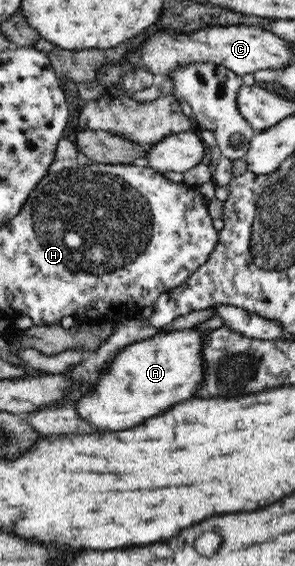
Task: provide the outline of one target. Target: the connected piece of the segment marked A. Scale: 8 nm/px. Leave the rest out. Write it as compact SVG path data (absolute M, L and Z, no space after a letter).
M178 328L174 331L156 332L148 339L142 339L124 347L116 352L104 365L104 370L96 381L90 384L90 389L81 393L80 399L76 401L76 411L79 417L100 429L110 431L122 431L130 429L134 425L144 423L146 419L152 419L156 415L163 415L172 409L174 405L183 403L186 399L192 399L200 385L204 383L204 358L202 358L202 343L204 337L208 337L206 329Z

